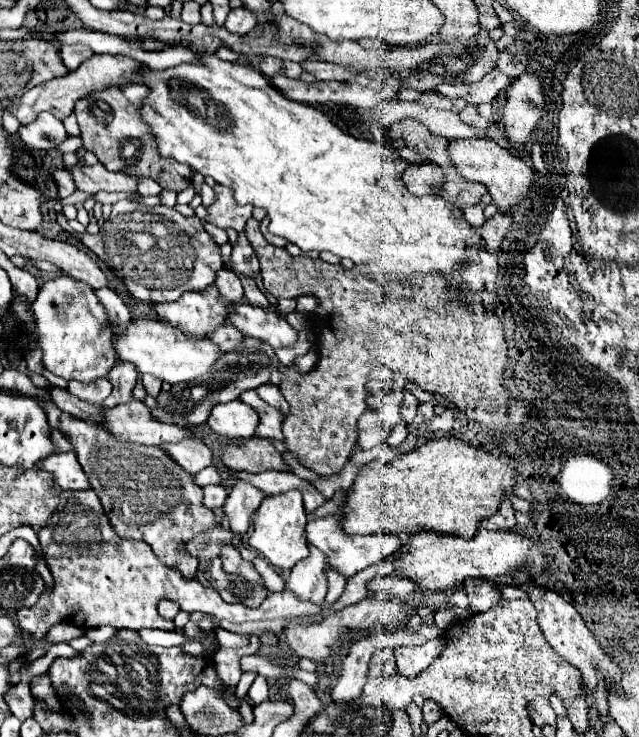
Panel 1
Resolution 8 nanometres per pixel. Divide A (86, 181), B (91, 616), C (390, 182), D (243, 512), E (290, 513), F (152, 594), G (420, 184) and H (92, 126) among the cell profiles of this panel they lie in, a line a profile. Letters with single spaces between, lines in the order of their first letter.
A
B F
C
D
E
G
H

